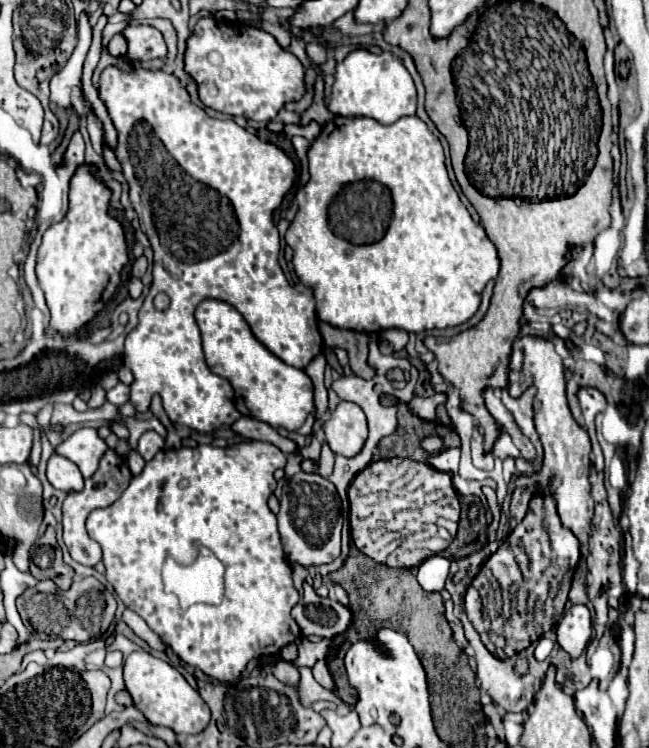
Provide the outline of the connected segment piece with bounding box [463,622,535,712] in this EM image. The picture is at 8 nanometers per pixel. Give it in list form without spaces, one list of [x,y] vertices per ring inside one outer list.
[[[463,622],[465,628],[465,638],[469,640],[469,644],[475,650],[475,660],[477,660],[477,678],[481,684],[481,690],[485,690],[493,702],[497,702],[501,708],[505,708],[507,712],[521,712],[527,710],[527,706],[531,704],[535,690],[523,686],[523,676],[517,676],[515,670],[505,670],[501,672],[501,662],[499,658],[495,658],[481,642],[479,634],[475,632],[471,622]]]

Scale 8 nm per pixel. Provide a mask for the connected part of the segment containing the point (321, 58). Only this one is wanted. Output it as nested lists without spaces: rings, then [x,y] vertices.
[[[307,44],[307,54],[314,65],[319,70],[319,66],[322,66],[326,61],[327,50],[319,44]]]

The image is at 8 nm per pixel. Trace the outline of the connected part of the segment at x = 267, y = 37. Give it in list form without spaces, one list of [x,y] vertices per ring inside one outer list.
[[[211,16],[197,22],[187,42],[185,70],[197,82],[205,106],[257,122],[275,120],[287,102],[299,100],[305,92],[303,64],[289,50],[283,50],[271,34],[253,26],[231,26]]]

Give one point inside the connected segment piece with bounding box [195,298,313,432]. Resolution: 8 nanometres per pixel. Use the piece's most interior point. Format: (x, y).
(267, 389)

